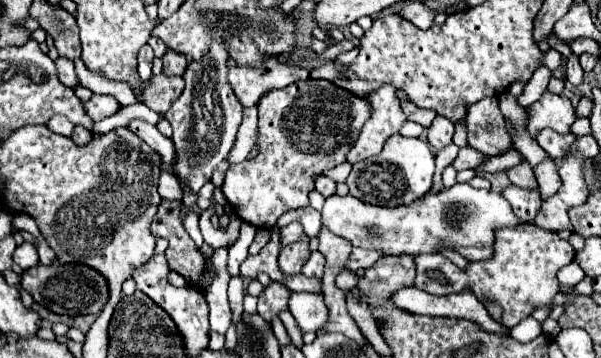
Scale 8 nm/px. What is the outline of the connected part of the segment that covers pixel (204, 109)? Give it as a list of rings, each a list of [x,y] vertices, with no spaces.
[[[219,42],[211,44],[211,50],[203,62],[189,62],[183,78],[187,82],[179,100],[169,108],[165,118],[173,128],[171,140],[179,150],[179,166],[173,166],[173,172],[187,182],[195,192],[211,178],[213,168],[229,154],[235,144],[235,134],[243,118],[243,106],[235,98],[227,82],[227,50]]]

